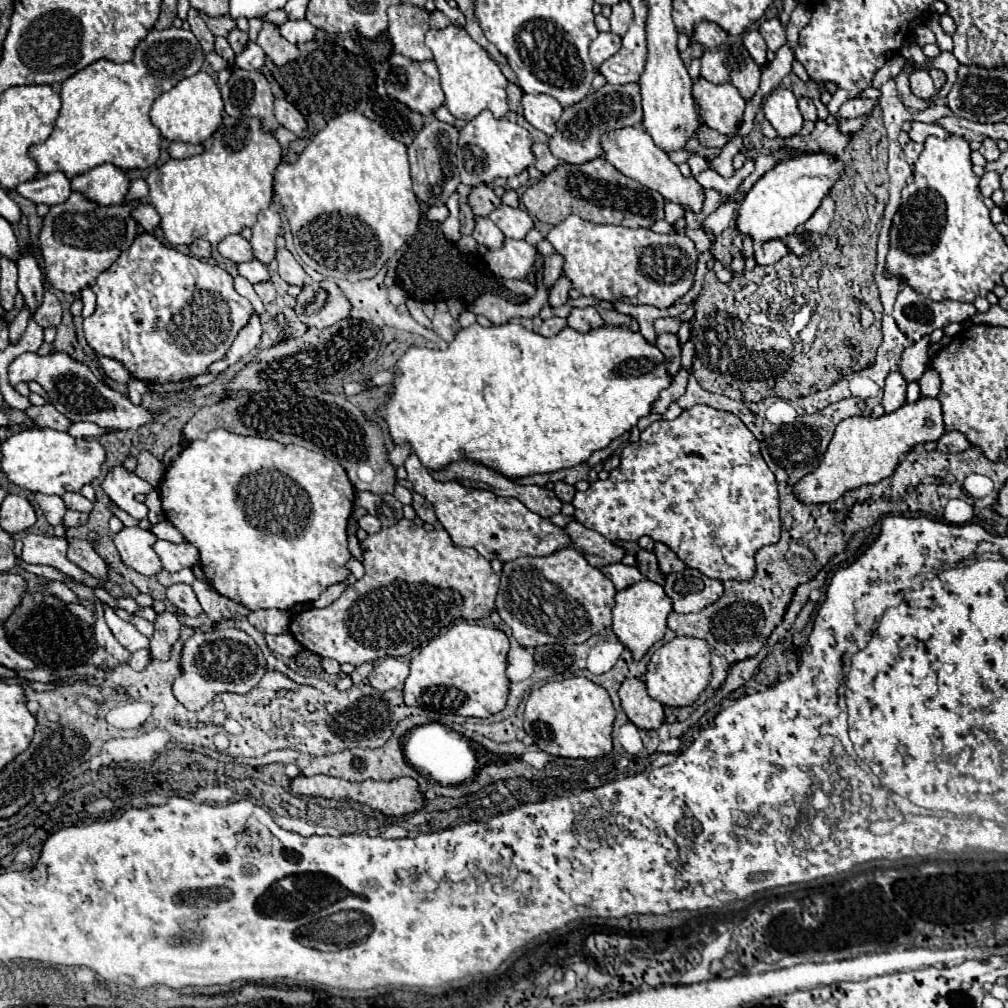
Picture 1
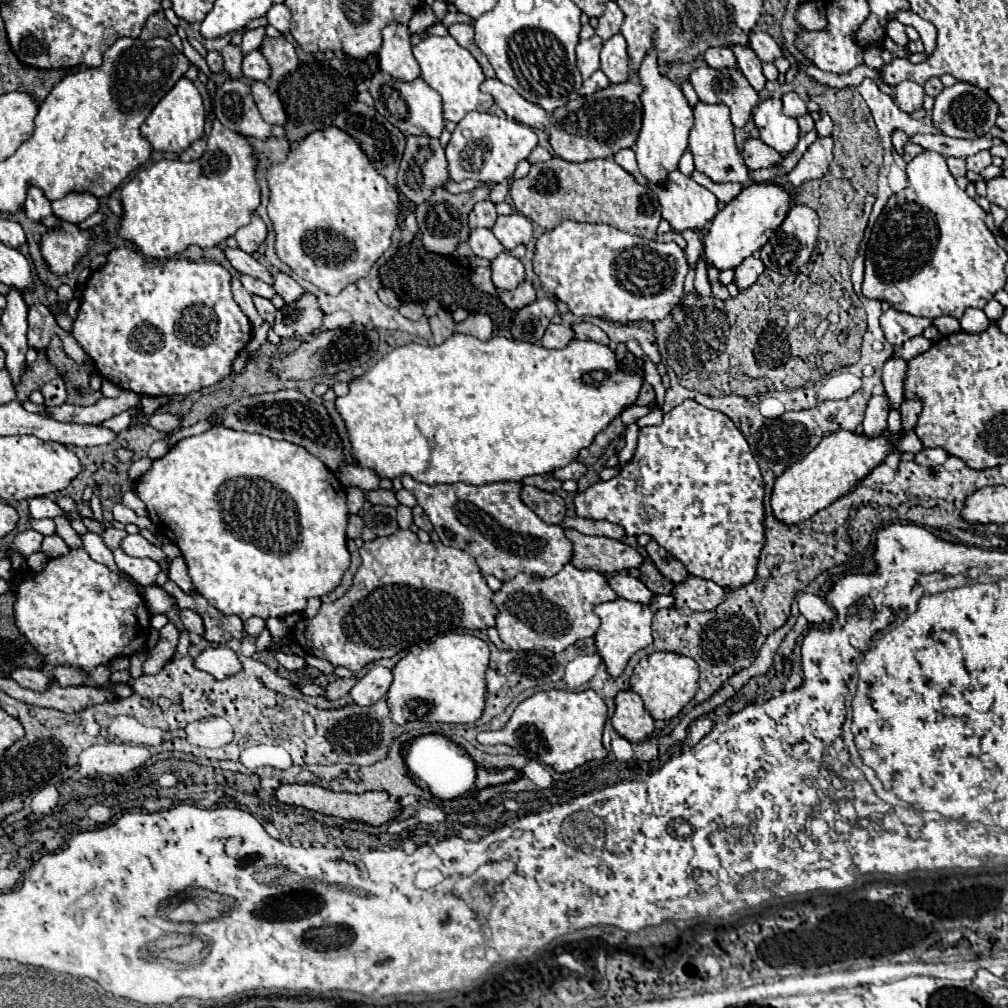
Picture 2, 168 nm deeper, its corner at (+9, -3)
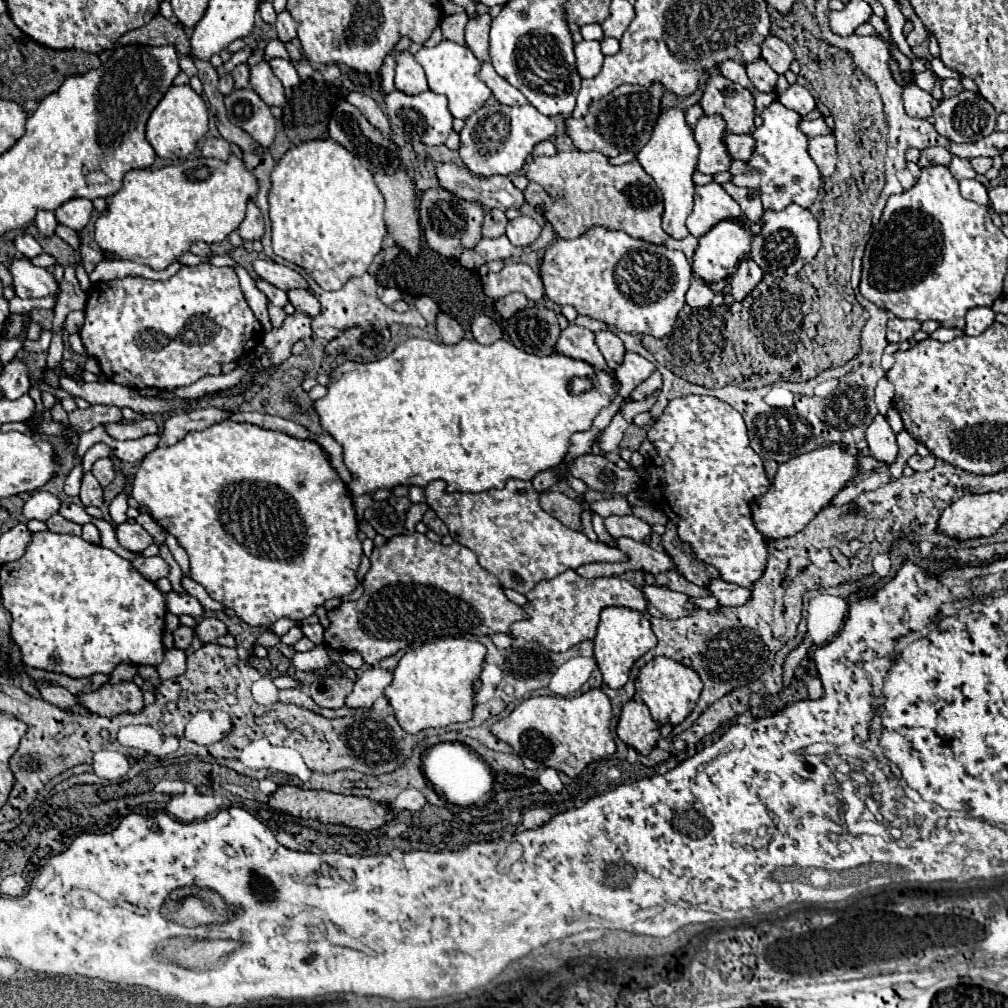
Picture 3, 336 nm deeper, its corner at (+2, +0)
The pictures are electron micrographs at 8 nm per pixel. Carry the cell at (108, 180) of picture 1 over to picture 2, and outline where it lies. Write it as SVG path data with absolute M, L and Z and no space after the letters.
M70 193L52 201L52 213L68 223L80 223L98 211L98 199L90 193Z

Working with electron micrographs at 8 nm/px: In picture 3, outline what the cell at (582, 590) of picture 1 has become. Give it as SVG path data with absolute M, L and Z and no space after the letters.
M565 570L553 580L539 582L525 596L527 596L527 604L523 606L523 610L527 612L529 620L513 622L511 636L515 638L521 636L527 642L539 642L551 652L565 652L583 640L593 640L597 634L599 612L607 606L625 606L641 612L645 612L647 606L647 600L641 594L641 590L631 586L627 580L617 576L585 578L575 570Z

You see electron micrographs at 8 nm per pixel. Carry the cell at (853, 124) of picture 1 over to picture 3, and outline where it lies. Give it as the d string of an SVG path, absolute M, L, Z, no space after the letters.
M817 136L809 140L809 156L817 164L821 176L831 176L835 172L837 164L837 152L835 152L835 136Z

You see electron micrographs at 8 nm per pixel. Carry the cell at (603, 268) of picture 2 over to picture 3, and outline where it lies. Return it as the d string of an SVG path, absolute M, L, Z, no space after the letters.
M591 226L575 240L557 238L551 246L547 246L541 264L545 294L555 304L571 304L579 314L601 320L607 326L615 326L623 332L653 334L655 338L663 338L671 332L679 310L685 306L685 292L689 290L691 278L691 264L681 250L669 250L667 246L637 240L621 230L609 230L603 226Z

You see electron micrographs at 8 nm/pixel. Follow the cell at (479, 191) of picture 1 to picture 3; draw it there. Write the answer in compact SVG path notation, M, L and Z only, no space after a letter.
M489 210L489 212L485 212L483 236L485 238L495 238L495 236L505 234L505 224L507 224L505 212L501 212L501 210Z

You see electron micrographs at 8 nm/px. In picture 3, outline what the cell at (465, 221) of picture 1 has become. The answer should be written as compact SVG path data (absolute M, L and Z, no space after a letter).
M437 186L429 188L421 196L419 206L419 222L427 240L427 246L447 258L459 258L463 250L473 248L481 240L481 222L485 216L485 208L475 200L463 200L453 192Z

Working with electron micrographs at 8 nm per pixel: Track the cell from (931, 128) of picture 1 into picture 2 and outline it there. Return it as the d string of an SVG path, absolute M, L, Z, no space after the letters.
M938 133L938 135L914 135L914 137L910 137L910 141L922 145L928 151L936 151L944 157L962 157L962 159L976 155L982 149L990 149L994 145L1004 143L1002 139L988 139L988 137L978 137L978 139L970 139L970 141L952 139L952 137L946 137L942 133Z

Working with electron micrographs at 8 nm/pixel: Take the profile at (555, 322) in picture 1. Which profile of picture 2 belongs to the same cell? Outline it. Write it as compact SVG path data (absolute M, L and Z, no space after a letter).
M550 325L542 337L546 349L564 349L574 339L574 331L568 325Z

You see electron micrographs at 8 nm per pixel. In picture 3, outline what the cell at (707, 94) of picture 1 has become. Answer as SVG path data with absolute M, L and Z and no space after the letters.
M711 114L711 116L701 116L697 126L695 126L695 140L699 142L699 162L697 168L703 174L719 174L731 168L731 154L723 142L723 136L727 134L727 124L723 116Z

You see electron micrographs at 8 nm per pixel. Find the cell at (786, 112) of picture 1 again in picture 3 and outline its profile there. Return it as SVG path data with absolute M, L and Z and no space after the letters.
M773 102L761 112L761 118L763 126L759 126L753 132L757 148L755 156L751 156L751 160L747 162L749 176L733 176L733 184L755 188L761 194L765 210L783 210L789 204L799 204L803 208L809 208L817 198L821 174L815 162L807 154L809 138L799 128L801 116L797 112L787 110L783 104Z

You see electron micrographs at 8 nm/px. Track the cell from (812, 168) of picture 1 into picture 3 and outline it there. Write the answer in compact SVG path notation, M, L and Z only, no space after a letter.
M739 218L721 220L719 224L715 224L705 236L699 238L699 248L695 250L693 258L693 272L701 276L707 284L733 276L739 268L739 262L751 252L751 242L761 232L761 226L761 222L749 222Z

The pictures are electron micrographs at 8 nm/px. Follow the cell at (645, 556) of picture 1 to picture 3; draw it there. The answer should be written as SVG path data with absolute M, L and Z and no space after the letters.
M667 570L667 572L657 574L655 584L663 586L663 588L669 588L669 590L675 590L675 592L683 592L687 596L709 596L707 588L699 588L699 586L687 582L677 570Z

